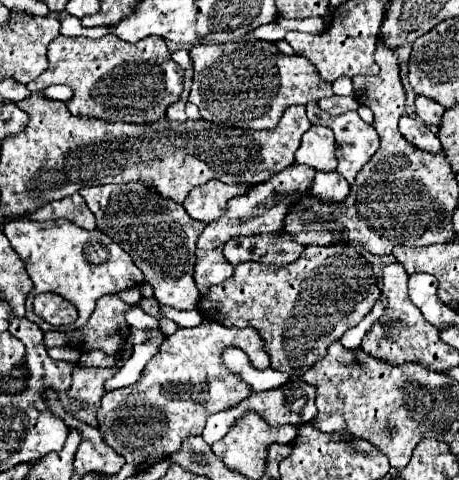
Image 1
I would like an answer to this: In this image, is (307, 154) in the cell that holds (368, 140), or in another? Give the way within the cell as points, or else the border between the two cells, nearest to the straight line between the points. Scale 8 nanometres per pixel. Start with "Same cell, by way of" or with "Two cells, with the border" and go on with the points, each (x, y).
Two cells, with the border (334, 137), (334, 139), (336, 140), (336, 155), (338, 160), (337, 169)

